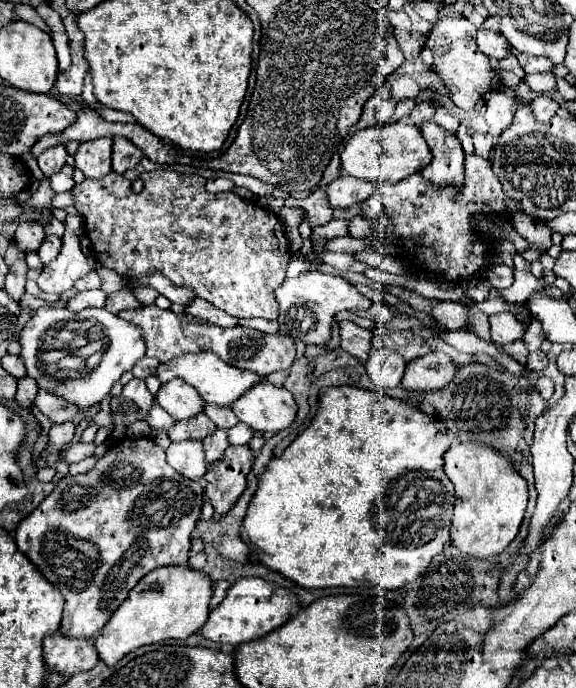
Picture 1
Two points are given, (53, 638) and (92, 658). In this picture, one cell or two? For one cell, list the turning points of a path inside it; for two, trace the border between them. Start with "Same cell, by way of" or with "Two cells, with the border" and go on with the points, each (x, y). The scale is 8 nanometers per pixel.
Same cell, by way of (85, 664)

